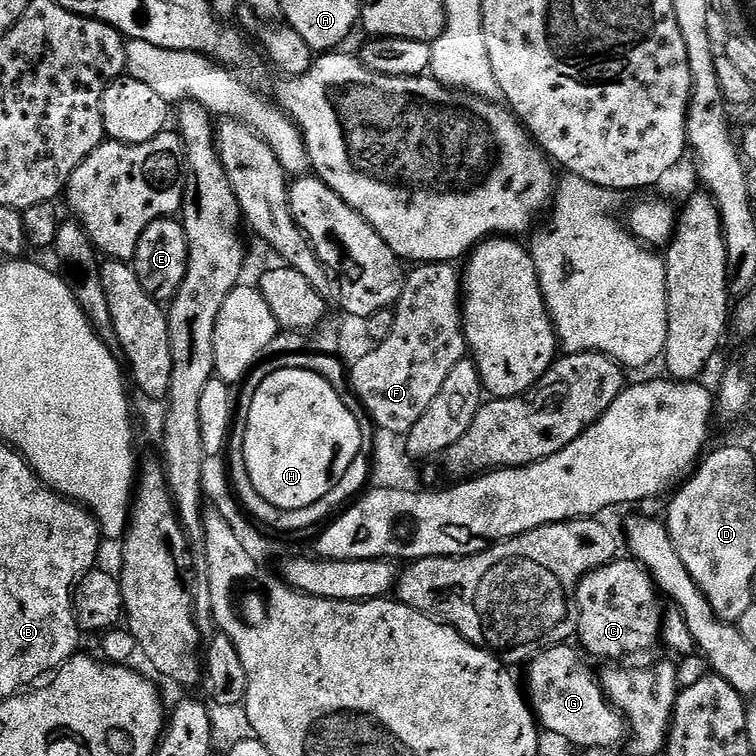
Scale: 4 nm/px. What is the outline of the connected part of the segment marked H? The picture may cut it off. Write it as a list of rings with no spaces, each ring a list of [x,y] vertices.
[[[278,370],[278,374],[270,374],[262,386],[258,386],[258,394],[254,394],[254,402],[250,402],[250,414],[244,431],[244,457],[246,470],[250,474],[250,482],[254,482],[254,490],[282,510],[302,510],[306,506],[314,506],[350,470],[354,458],[358,458],[362,446],[362,430],[360,423],[346,410],[346,402],[338,398],[338,390],[326,382],[318,374],[310,370]]]

